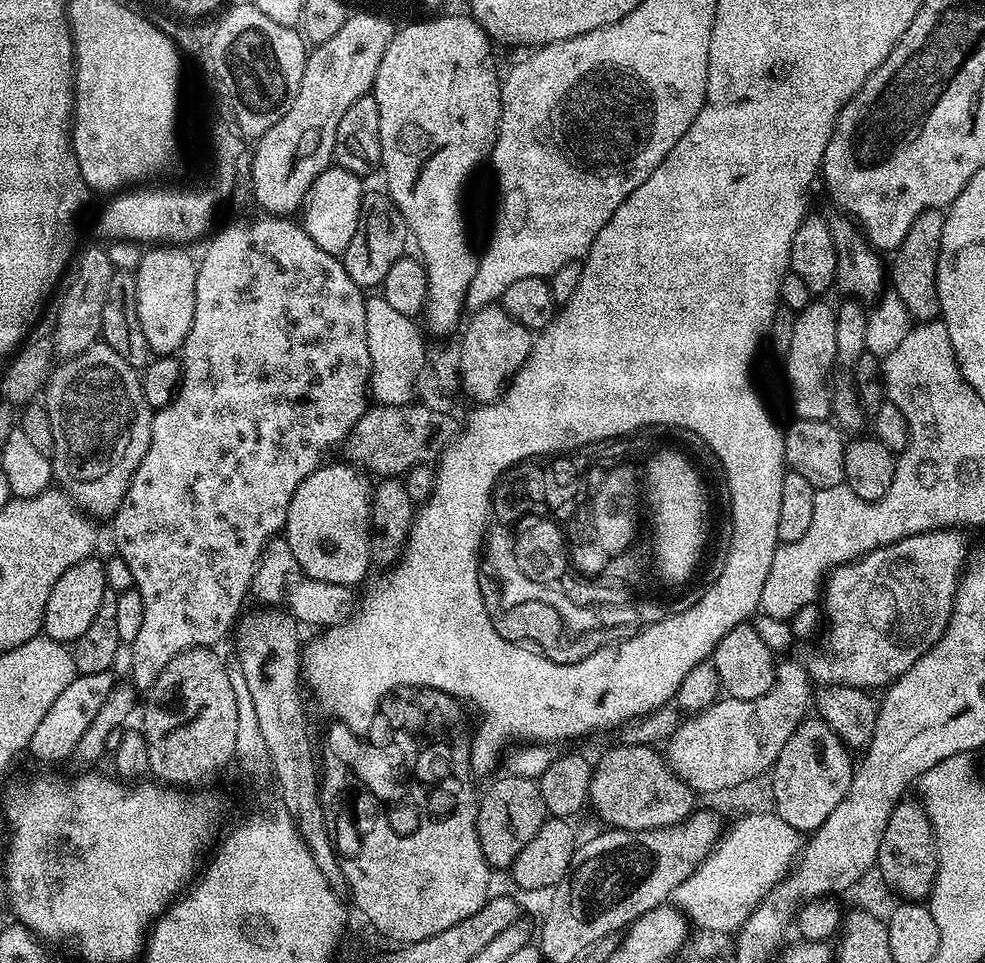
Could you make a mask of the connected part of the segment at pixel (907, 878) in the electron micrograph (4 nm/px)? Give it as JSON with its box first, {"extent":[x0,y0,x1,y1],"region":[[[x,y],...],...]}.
{"extent":[875,798,938,902],"region":[[[905,798],[896,805],[894,814],[890,814],[886,834],[882,834],[875,867],[880,868],[889,887],[905,901],[924,902],[933,895],[938,867],[936,833],[928,821],[928,811],[923,803],[916,801],[915,804],[911,798]]]}

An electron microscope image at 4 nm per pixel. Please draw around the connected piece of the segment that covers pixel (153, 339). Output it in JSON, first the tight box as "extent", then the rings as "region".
{"extent":[135,244,197,354],"region":[[[158,244],[141,253],[139,264],[135,265],[136,305],[138,322],[142,322],[142,334],[146,334],[149,353],[172,354],[183,349],[186,334],[190,334],[190,322],[194,322],[194,298],[196,297],[197,261],[178,244]]]}

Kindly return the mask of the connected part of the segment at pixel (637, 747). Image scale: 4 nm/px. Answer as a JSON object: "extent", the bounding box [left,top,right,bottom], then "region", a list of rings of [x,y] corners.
{"extent":[588,744,697,832],"region":[[[617,744],[617,748],[610,749],[600,761],[595,761],[588,795],[591,807],[596,807],[597,812],[608,823],[605,825],[626,832],[645,832],[655,828],[669,828],[688,819],[697,807],[697,793],[682,778],[676,776],[667,759],[661,753],[659,756],[657,749],[651,744]]]}

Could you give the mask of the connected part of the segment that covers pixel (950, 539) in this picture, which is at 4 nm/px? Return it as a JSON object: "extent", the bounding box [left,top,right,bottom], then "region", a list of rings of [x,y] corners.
{"extent":[816,530,968,690],"region":[[[945,530],[942,532],[923,532],[922,534],[918,534],[917,536],[907,536],[906,538],[902,538],[898,542],[894,542],[893,544],[887,544],[886,546],[882,546],[878,550],[874,550],[873,552],[868,552],[864,556],[860,557],[858,560],[852,560],[849,564],[840,564],[837,568],[832,569],[831,572],[828,573],[823,585],[822,585],[822,616],[826,621],[826,628],[828,624],[828,641],[824,644],[824,656],[820,656],[816,660],[816,676],[820,680],[820,682],[839,682],[842,684],[848,684],[851,688],[863,688],[865,690],[873,690],[872,688],[880,688],[883,689],[885,686],[889,684],[893,684],[896,679],[902,674],[906,674],[906,670],[910,670],[910,666],[914,666],[914,662],[918,662],[918,658],[922,658],[922,654],[926,654],[931,648],[940,641],[940,639],[944,636],[944,631],[948,629],[948,623],[950,622],[950,618],[952,617],[952,608],[956,605],[956,589],[960,587],[960,581],[962,579],[962,573],[965,571],[966,563],[964,564],[964,559],[968,556],[968,544],[964,541],[963,531],[960,530]]]}

